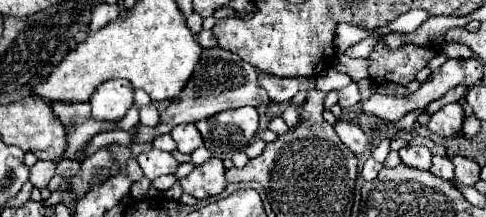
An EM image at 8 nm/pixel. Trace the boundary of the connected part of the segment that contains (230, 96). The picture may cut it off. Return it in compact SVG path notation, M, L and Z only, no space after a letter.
M209 48L201 52L199 64L195 66L195 72L191 74L189 82L177 96L179 102L169 104L161 112L161 120L157 126L143 126L137 124L137 134L133 136L135 144L151 144L157 136L169 134L173 126L185 124L185 122L199 122L203 118L209 118L217 112L229 110L229 108L241 108L241 106L263 106L269 104L267 92L259 88L257 84L257 72L253 66L243 62L237 54L223 50L223 48Z

